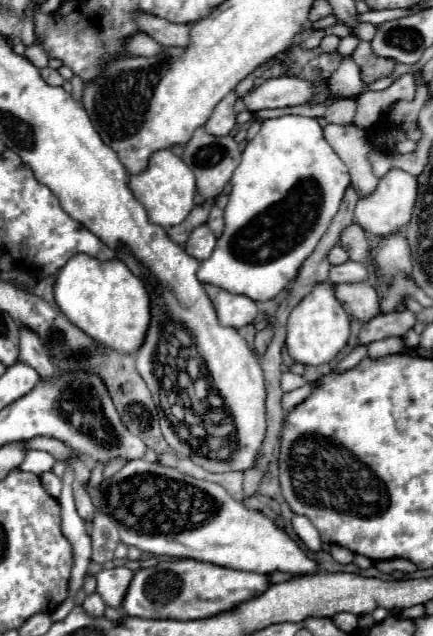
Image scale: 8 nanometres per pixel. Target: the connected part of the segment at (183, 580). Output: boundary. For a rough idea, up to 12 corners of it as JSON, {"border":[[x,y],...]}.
{"border":[[195,559],[139,569],[121,611],[201,619],[269,587]]}

